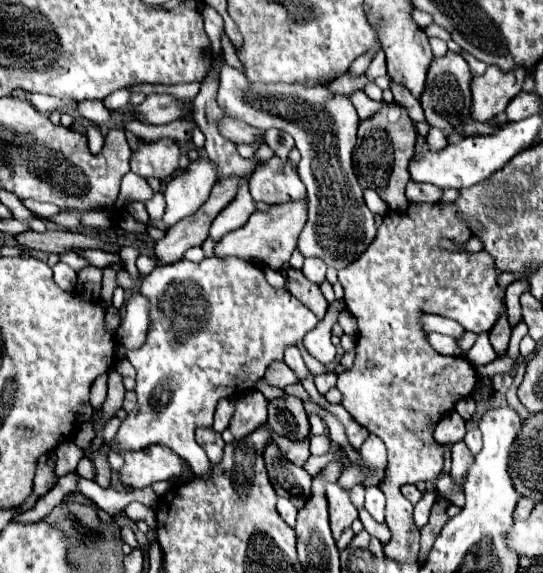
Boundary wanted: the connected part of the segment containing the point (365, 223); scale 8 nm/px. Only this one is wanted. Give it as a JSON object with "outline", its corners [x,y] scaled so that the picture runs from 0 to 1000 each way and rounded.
{"outline":[[[409,112],[409,140],[398,178],[416,202],[446,209],[468,223],[527,227],[556,269],[552,311],[567,332],[567,387],[549,415],[560,450],[589,450],[619,471],[659,454],[670,433],[692,415],[689,377],[670,356],[667,325],[648,293],[648,262],[663,206],[634,164],[611,164],[600,150],[552,154],[534,147],[460,143],[442,122]]]}

